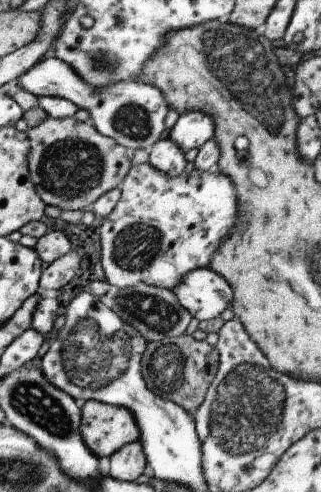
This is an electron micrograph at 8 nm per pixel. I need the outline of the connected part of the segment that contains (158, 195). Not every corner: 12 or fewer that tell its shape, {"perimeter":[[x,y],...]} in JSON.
{"perimeter":[[133,166],[97,226],[105,280],[173,289],[236,220],[233,182]]}

